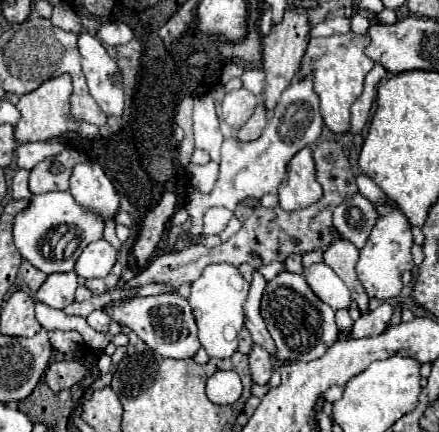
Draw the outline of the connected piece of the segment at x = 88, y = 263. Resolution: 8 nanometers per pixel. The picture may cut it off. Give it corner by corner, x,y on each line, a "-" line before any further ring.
107,240
91,242
83,248
75,262
75,274
83,278
103,278
111,272
117,262
117,250

